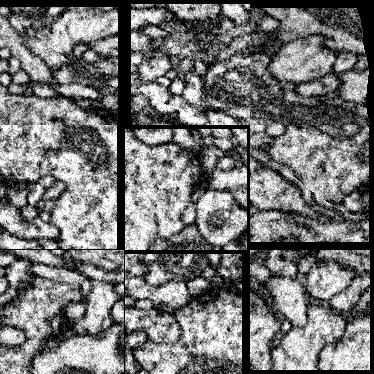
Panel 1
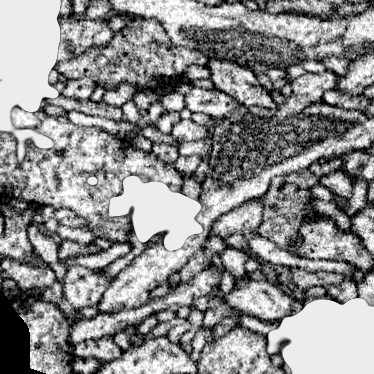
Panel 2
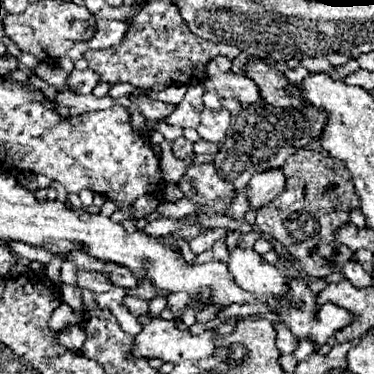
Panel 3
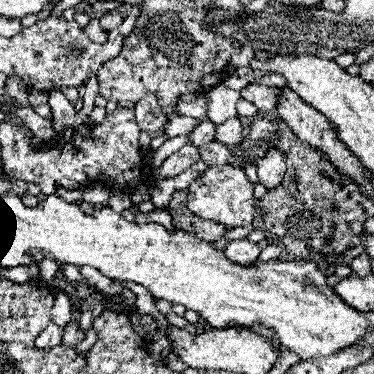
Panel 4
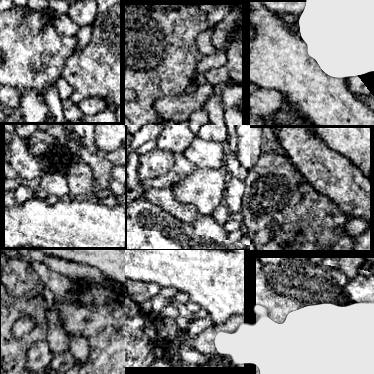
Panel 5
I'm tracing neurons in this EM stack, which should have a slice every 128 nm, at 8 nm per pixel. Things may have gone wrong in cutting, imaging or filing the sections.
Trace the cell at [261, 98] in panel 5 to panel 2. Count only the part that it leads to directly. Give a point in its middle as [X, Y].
[208, 101]

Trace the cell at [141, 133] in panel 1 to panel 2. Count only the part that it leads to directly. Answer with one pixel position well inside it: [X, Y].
[185, 165]

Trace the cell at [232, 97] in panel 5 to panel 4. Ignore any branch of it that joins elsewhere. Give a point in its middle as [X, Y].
[246, 109]

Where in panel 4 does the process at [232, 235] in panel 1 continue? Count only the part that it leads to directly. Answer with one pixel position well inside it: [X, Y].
[271, 172]

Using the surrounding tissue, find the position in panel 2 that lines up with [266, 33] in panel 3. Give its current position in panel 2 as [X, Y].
[253, 47]

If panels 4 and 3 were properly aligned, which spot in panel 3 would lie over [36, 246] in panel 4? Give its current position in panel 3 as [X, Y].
[35, 244]

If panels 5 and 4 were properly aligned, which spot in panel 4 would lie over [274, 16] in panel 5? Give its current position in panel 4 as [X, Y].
[305, 19]

